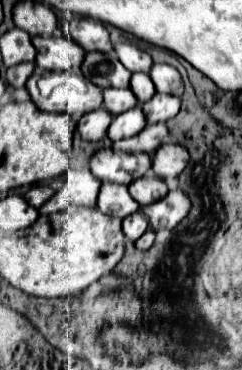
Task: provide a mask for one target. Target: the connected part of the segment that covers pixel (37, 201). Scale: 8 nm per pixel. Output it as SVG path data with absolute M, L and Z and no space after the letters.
M35 185L23 197L25 197L25 201L29 201L29 205L39 209L51 195L53 195L53 189L49 185Z

